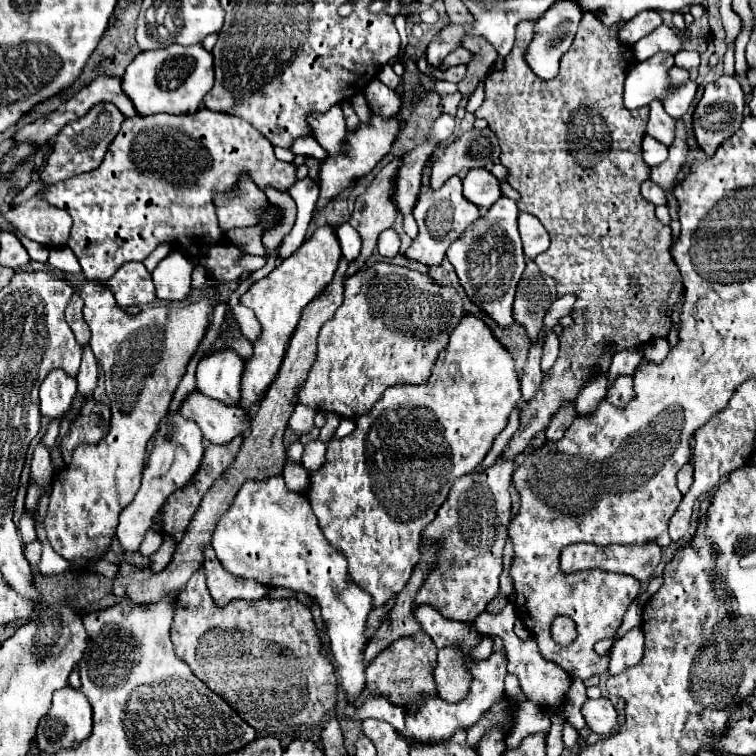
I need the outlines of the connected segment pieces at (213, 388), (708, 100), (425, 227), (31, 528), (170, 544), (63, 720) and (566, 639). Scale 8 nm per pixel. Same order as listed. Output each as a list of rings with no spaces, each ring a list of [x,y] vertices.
[[[215,350],[205,354],[197,364],[197,388],[225,404],[239,402],[239,382],[243,358],[233,350]]]
[[[715,80],[705,86],[703,98],[699,100],[695,114],[693,114],[693,130],[699,146],[705,150],[705,154],[715,154],[715,150],[721,146],[725,138],[729,138],[733,132],[739,130],[741,120],[743,120],[743,108],[745,108],[745,98],[741,84],[735,80]]]
[[[427,160],[425,168],[423,168],[423,184],[421,184],[421,192],[419,192],[419,202],[413,210],[413,216],[419,224],[419,236],[413,240],[413,244],[407,250],[407,258],[419,260],[423,264],[439,264],[447,252],[447,248],[459,238],[459,234],[479,218],[479,208],[473,202],[467,202],[463,198],[463,186],[461,186],[461,178],[449,178],[439,190],[431,190],[429,184],[429,174],[431,174],[431,162]]]
[[[25,510],[23,516],[21,516],[21,522],[19,522],[19,530],[21,530],[21,538],[25,544],[33,542],[37,538],[35,534],[35,520],[33,520],[33,512]]]
[[[165,534],[161,548],[151,556],[151,568],[153,568],[153,570],[163,570],[163,568],[171,562],[175,548],[177,548],[175,538],[173,538],[171,534]]]
[[[65,686],[53,694],[53,704],[47,716],[43,716],[39,722],[35,742],[41,752],[59,752],[79,746],[89,736],[89,732],[91,732],[91,710],[87,698],[79,690]]]
[[[559,614],[553,618],[553,624],[551,624],[551,636],[555,640],[555,644],[559,646],[569,646],[575,642],[577,638],[577,626],[575,622],[565,616],[565,614]]]

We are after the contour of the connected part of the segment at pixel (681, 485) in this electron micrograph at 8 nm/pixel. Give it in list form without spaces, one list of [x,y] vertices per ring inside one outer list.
[[[691,463],[685,464],[677,473],[677,487],[680,492],[688,492],[693,484],[693,466]]]

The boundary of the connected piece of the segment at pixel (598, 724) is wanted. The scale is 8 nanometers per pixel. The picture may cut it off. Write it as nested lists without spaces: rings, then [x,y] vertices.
[[[597,698],[597,700],[587,700],[583,704],[583,716],[589,724],[589,728],[595,734],[601,736],[609,736],[613,732],[613,728],[617,726],[617,710],[611,704],[609,698]]]

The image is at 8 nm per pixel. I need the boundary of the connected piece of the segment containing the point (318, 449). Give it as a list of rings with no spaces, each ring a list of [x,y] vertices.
[[[319,440],[309,442],[309,444],[305,446],[305,452],[303,452],[303,460],[301,460],[301,464],[307,468],[307,472],[315,472],[315,470],[319,470],[319,466],[323,464],[325,452],[327,452],[327,448],[325,448],[325,444],[319,442]]]

